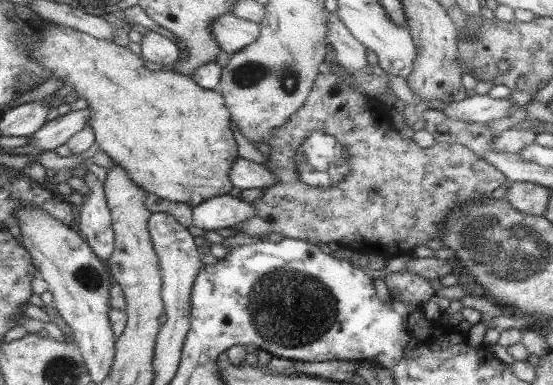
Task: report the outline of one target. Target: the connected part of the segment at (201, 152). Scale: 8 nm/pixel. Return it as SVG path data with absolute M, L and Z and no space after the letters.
M42 22L41 28L42 31L39 31L38 26L32 30L23 28L21 34L18 34L20 36L20 41L18 41L20 50L24 50L24 54L27 54L28 58L32 59L32 62L40 63L45 69L48 69L51 72L51 76L54 75L56 78L62 78L65 82L64 84L72 86L72 93L76 91L79 94L79 98L85 98L89 104L88 109L92 110L92 117L88 119L88 123L86 124L94 131L95 142L98 148L104 150L112 158L114 163L125 168L125 171L128 171L129 177L140 188L143 188L147 193L156 194L156 196L163 198L163 200L184 202L184 204L188 204L192 209L214 196L222 196L230 192L233 184L229 176L233 164L239 156L233 134L233 125L231 124L230 110L225 105L225 100L220 92L205 90L196 84L192 76L186 74L178 74L177 72L167 71L164 68L159 71L150 71L144 67L143 58L136 56L128 48L116 46L112 39L100 41L90 34L84 34L83 32L62 25L48 25L48 22Z

